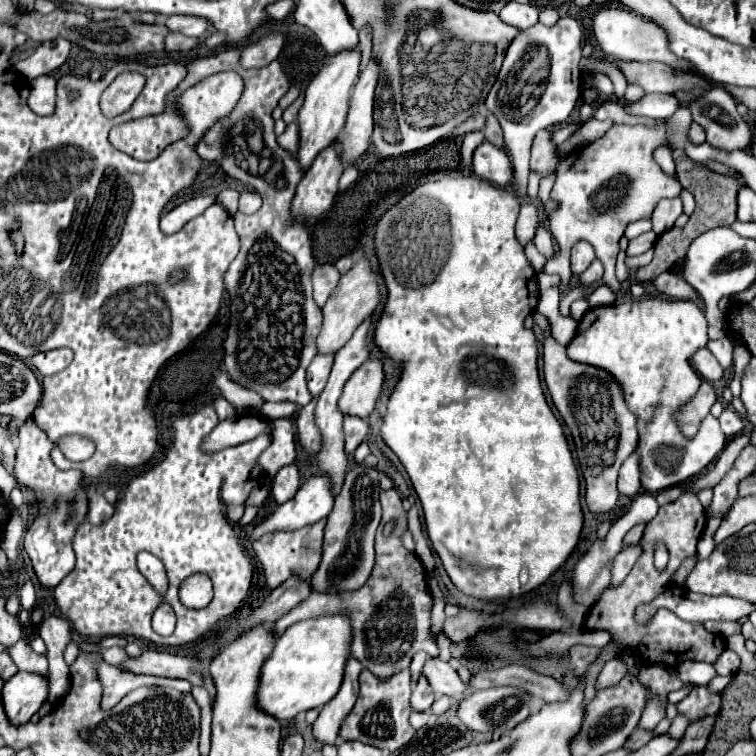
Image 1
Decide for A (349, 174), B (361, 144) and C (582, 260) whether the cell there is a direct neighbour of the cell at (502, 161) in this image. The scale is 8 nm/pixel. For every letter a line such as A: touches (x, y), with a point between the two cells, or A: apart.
A: apart
B: apart
C: apart

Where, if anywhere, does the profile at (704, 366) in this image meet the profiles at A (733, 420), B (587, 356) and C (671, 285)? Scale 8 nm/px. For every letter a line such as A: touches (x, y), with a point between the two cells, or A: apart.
A: apart
B: touches (692, 364)
C: apart

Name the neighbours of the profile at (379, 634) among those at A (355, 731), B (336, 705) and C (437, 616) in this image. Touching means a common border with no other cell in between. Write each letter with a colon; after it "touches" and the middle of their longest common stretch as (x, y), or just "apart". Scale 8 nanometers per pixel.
A: touches (384, 680)
B: touches (358, 661)
C: touches (429, 621)

